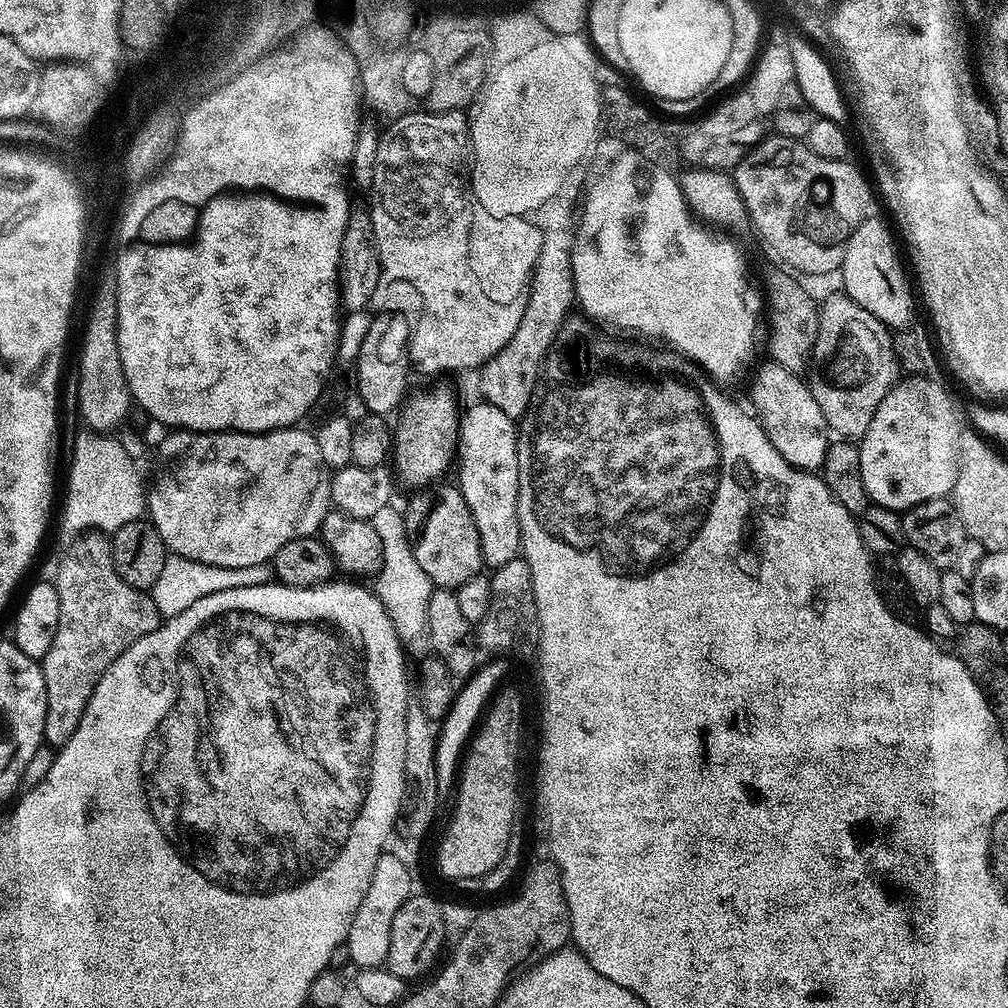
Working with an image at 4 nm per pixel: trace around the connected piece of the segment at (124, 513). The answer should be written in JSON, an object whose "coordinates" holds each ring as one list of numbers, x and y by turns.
{"coordinates":[[82,428,74,440,72,458,62,514,68,529,76,534,87,530,111,534,143,517,147,507,146,486,142,484,137,461,130,458,118,439]]}

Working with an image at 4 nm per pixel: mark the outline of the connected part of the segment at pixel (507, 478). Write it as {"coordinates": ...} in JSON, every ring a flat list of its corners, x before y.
{"coordinates":[[477,402,463,409,460,418,460,434,457,437,458,468,460,481,458,487,470,514,474,514,474,526,478,526,478,538,482,546,484,568,495,570,506,566,506,562,521,555,520,523,518,522,518,424,513,417,502,414,498,406]]}

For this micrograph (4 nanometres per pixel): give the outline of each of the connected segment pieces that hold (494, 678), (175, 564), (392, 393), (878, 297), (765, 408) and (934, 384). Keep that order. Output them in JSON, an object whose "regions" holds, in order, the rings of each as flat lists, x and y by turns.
{"regions":[[[488,660,477,667,457,689,455,702,452,703,451,710,441,721,436,739,435,769,437,771,438,792,442,800,451,797,458,778,459,765,464,749,467,747,475,728,479,725,493,694,505,678,504,662,494,664]],[[171,554,162,562,162,570,158,573,158,582,150,589,154,606,161,617,177,616,182,610,190,610,198,598,206,598,206,594,218,594,222,590,238,590,246,586,262,586,274,580,274,568,271,563,258,566,210,566,206,562,194,562,190,558]],[[401,312,380,314,375,318,377,320,369,326,368,337,364,340,364,352,356,356,356,364,360,367,358,393,371,415,388,418,391,417,392,411,393,415,403,405,410,392,408,389,410,326]],[[866,218,856,227,854,234,850,234,844,246,844,260,840,264,838,276,844,279,843,295,858,302,862,310,870,310,870,314,874,314,874,318,878,318,878,322,885,324,889,330,904,330,913,323,914,288,909,273,907,276,900,265,892,232,882,221]],[[765,362,752,376,752,408,766,438,774,442,777,456,786,458,793,470,812,474,815,468,823,469,830,429,803,375,786,370,781,364]],[[912,376,904,379,893,384,886,398,882,398,878,410,874,410,874,418,870,418,870,426,858,440,862,486,866,486,869,501,901,514,922,502,945,499,951,493,958,474,958,438,962,427,947,390,936,378]]]}

